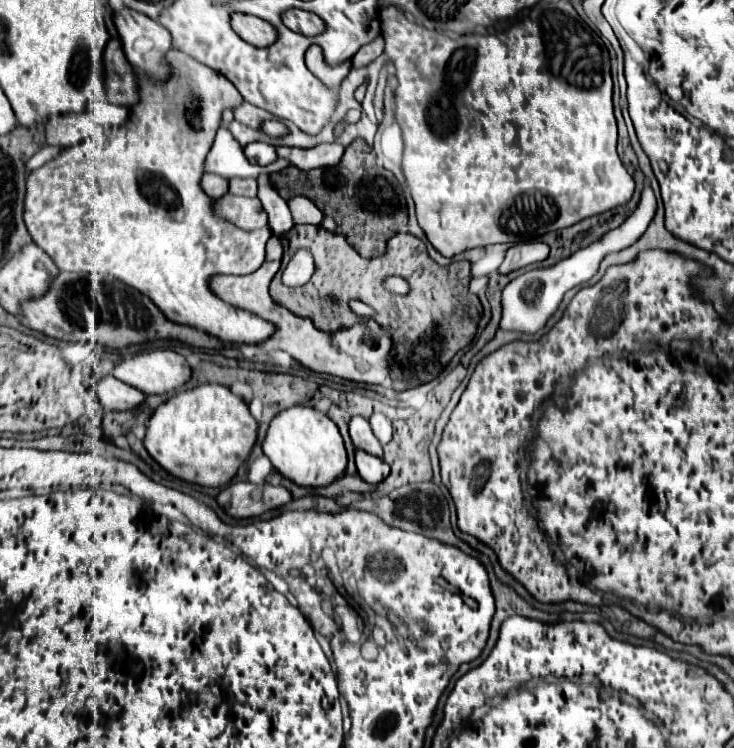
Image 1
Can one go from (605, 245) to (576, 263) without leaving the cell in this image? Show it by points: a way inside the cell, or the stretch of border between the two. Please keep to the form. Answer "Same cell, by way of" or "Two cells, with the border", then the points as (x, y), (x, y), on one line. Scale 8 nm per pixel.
Same cell, by way of (591, 256)

